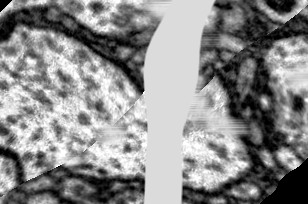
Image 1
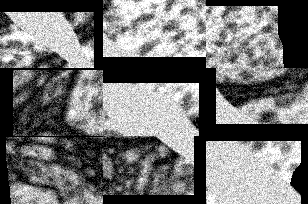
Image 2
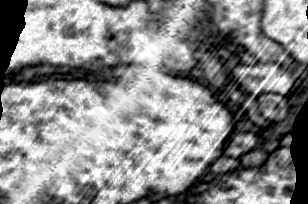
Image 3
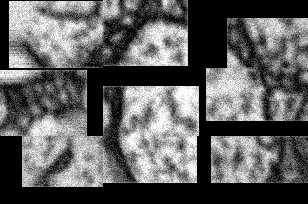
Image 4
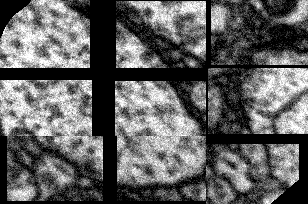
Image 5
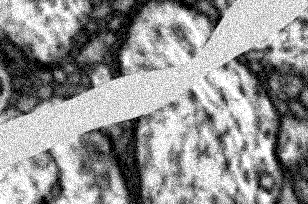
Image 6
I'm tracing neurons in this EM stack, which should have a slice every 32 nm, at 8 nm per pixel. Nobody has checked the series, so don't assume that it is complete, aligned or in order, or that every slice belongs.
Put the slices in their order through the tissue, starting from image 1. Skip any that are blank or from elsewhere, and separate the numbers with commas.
1, 2, 6, 4, 5, 3

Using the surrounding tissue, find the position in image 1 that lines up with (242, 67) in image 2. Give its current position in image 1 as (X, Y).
(53, 61)

